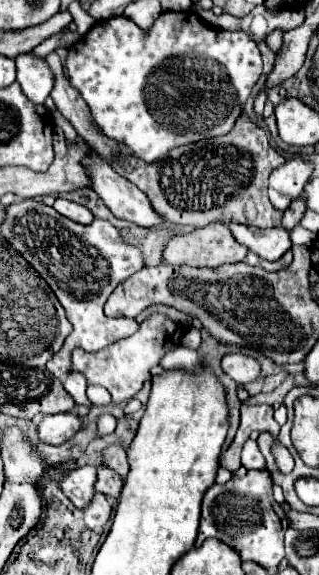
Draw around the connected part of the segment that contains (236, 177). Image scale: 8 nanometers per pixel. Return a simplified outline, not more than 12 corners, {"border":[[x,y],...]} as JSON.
{"border":[[57,53],[51,99],[167,223],[277,227],[285,159],[245,115],[147,165],[97,129]]}

